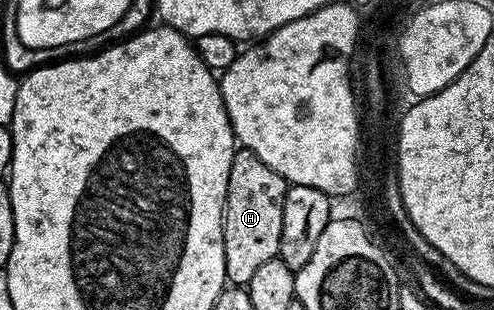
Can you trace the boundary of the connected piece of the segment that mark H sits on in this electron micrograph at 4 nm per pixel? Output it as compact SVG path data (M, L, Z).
M237 149L230 164L224 201L224 255L226 279L233 286L247 287L250 276L266 260L277 257L282 240L282 208L289 183L274 168L262 164L254 152Z

